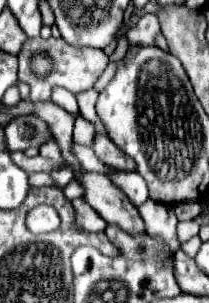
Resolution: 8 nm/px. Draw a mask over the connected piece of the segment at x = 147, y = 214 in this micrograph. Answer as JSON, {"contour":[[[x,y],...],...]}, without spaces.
{"contour":[[[148,200],[146,204],[142,204],[138,208],[138,212],[146,224],[148,236],[160,238],[164,242],[164,250],[168,254],[174,254],[180,248],[180,242],[176,238],[178,220],[176,220],[172,208],[166,204],[160,204],[156,200]]]}

